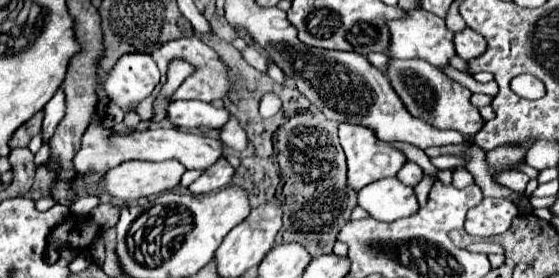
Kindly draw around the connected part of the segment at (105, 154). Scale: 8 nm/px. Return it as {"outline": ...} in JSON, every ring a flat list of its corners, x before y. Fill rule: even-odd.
{"outline":[[102,128,102,142,100,142,100,132,96,130,88,130,82,136,82,148,78,150,78,154,74,156,74,168,78,170,78,174,86,174,90,170,96,172,106,172,110,168,96,168,98,164,106,166,106,164,114,164,118,166,120,162,126,160,150,160,150,162,162,162,176,158,178,162,182,162,188,170,206,170,208,166,212,166,220,156,222,156,222,148,224,144,218,138,210,138,206,134,200,132,182,132,182,130,162,130,145,129,144,132,132,132,132,134,116,134,110,130],[98,144,98,146,96,146],[104,144,104,146,100,146]]}

